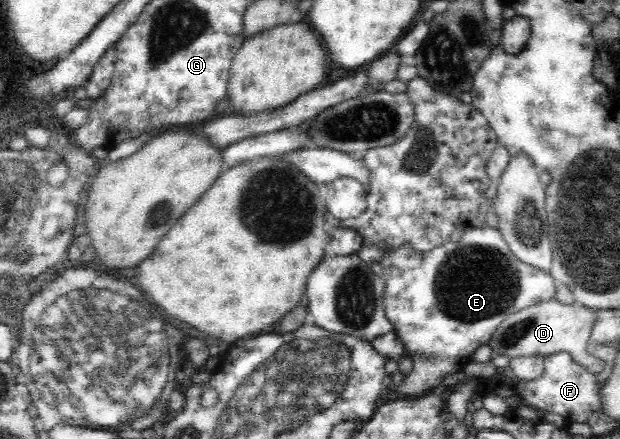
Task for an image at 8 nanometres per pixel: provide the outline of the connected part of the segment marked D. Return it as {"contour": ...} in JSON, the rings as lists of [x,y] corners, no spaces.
{"contour":[[[557,300],[544,301],[540,305],[532,305],[519,313],[510,315],[503,323],[500,323],[488,341],[485,343],[496,355],[507,357],[548,357],[554,353],[566,352],[574,361],[579,362],[588,371],[598,372],[604,369],[604,362],[592,357],[587,352],[587,341],[592,325],[594,325],[594,312],[574,303],[574,305],[562,305]]]}

